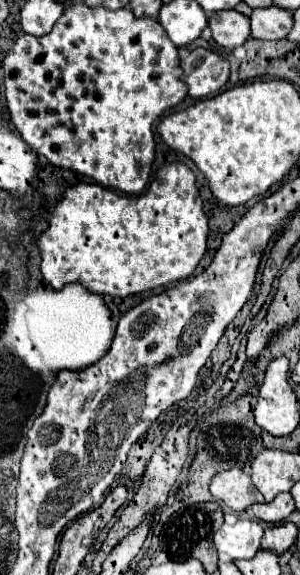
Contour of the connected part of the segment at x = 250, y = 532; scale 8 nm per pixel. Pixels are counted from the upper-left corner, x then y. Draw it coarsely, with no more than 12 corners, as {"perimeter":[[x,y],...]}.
{"perimeter":[[254,519],[222,525],[214,545],[222,557],[250,559],[264,527]]}

